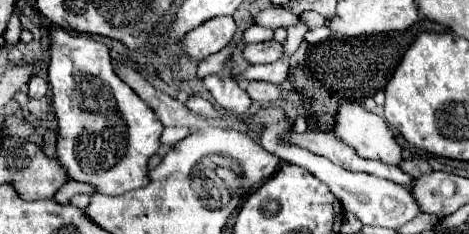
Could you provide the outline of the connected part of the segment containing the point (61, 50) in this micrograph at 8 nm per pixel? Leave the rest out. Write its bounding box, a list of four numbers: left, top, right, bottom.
[49,29,163,195]

